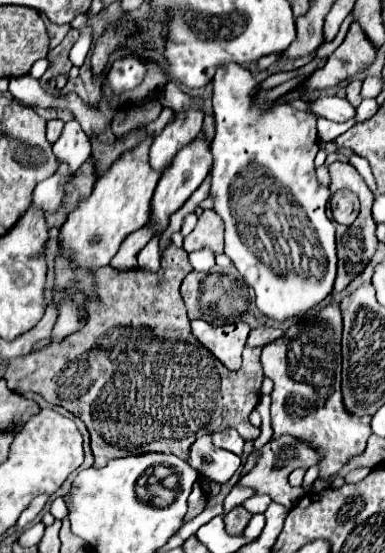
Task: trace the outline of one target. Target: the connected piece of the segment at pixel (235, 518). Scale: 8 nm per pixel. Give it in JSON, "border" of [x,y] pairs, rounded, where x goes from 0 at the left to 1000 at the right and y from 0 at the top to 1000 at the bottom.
{"border":[[[629,913],[605,919],[595,928],[582,933],[584,958],[605,971],[631,967],[647,939],[655,929],[642,924]]]}

